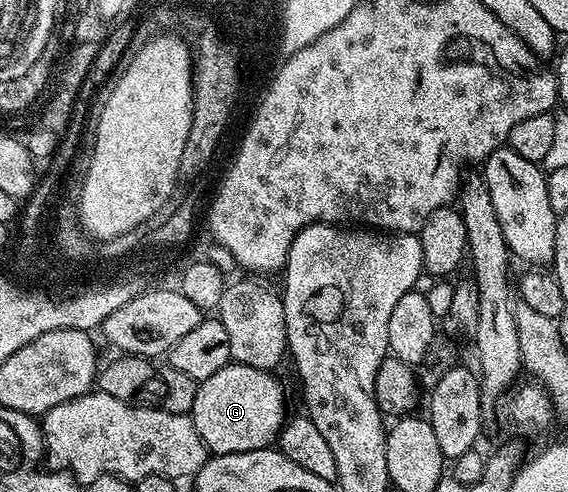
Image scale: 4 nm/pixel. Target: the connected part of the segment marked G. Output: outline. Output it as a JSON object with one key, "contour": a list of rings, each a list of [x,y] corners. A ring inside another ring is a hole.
{"contour":[[[232,361],[217,369],[213,377],[201,380],[190,417],[212,456],[256,451],[262,447],[271,447],[278,440],[279,430],[289,418],[289,410],[287,411],[287,399],[283,396],[283,387],[273,376],[271,371],[253,369],[253,365],[241,365]]]}

